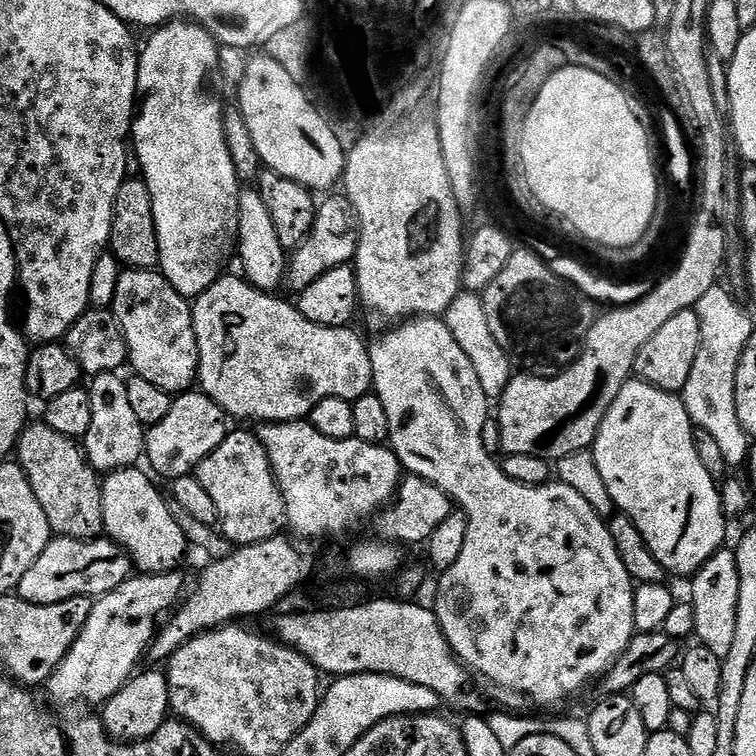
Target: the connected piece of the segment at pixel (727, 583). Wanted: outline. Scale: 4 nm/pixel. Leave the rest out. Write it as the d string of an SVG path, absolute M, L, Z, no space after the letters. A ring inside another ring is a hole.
M721 550L698 569L691 577L692 597L690 603L694 612L695 639L705 648L723 658L730 654L734 642L734 626L738 626L738 562L735 551Z

